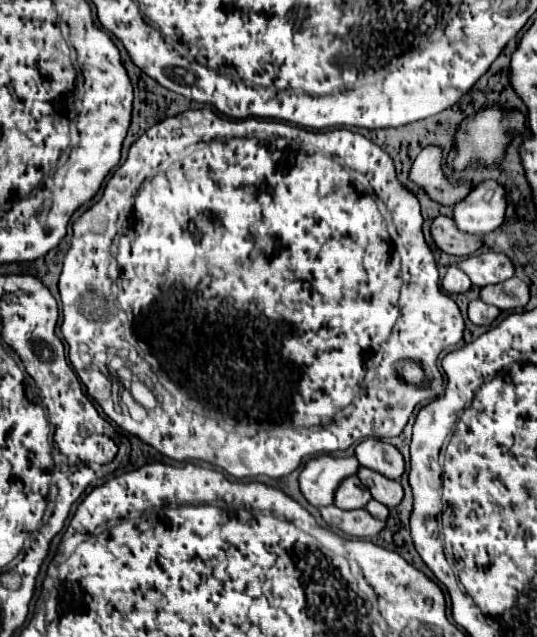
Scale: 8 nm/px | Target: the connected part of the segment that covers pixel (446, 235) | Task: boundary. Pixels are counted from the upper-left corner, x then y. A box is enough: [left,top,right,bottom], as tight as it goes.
[432,214,484,256]

